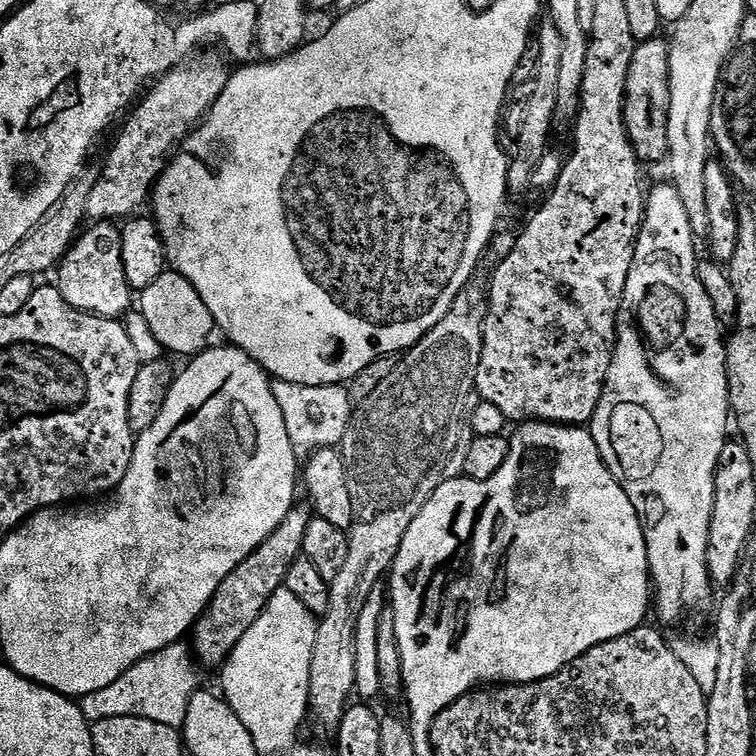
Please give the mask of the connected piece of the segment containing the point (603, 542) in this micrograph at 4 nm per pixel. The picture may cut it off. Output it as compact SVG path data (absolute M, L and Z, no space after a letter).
M524 422L517 428L520 429L518 429L516 433L511 433L508 442L506 462L502 462L498 474L494 474L485 480L469 480L467 478L451 480L451 478L448 478L436 487L434 494L426 502L426 506L422 506L418 518L414 518L414 522L410 522L410 530L406 530L406 538L402 538L402 546L398 550L396 560L392 564L390 573L390 580L392 579L392 588L390 584L390 606L394 610L394 622L396 623L396 633L398 634L398 650L402 658L402 674L404 675L402 692L405 697L408 695L408 729L412 731L412 737L417 746L424 746L429 743L432 734L432 724L438 718L438 714L442 714L444 708L448 708L455 700L465 696L467 692L479 689L481 686L533 684L536 680L550 678L554 674L561 672L570 662L582 658L582 654L594 650L594 646L598 646L602 642L610 642L614 638L622 638L622 634L630 634L634 629L641 627L641 625L645 623L644 615L650 612L650 601L653 599L654 592L650 587L648 547L646 546L646 538L644 537L644 526L641 524L640 515L636 513L634 502L630 502L630 498L626 494L623 484L621 484L620 481L613 476L609 468L604 465L604 460L600 457L600 451L594 442L591 431L584 426L565 426L562 424L546 424L543 422Z

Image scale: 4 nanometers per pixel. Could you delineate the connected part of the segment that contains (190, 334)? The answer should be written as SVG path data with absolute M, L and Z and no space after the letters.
M165 270L155 282L150 282L150 286L139 293L138 310L146 318L146 326L165 353L177 352L183 358L191 358L199 356L209 347L211 340L208 339L214 333L212 315L206 302L202 302L196 287L182 278L182 274Z

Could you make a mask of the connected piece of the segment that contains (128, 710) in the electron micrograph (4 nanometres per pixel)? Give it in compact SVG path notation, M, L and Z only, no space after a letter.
M187 643L171 644L130 666L118 682L110 682L110 686L94 690L94 694L79 697L78 703L89 722L106 718L146 718L180 730L186 722L191 696L198 689L196 668L197 661Z

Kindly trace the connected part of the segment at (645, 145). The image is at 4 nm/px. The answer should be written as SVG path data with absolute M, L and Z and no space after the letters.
M655 38L637 43L636 53L630 62L630 74L624 95L624 121L632 149L645 165L656 164L669 155L667 124L671 106L671 86L669 84L669 41Z

